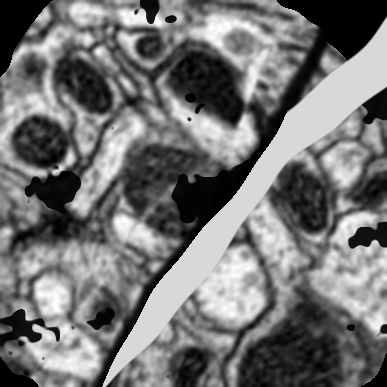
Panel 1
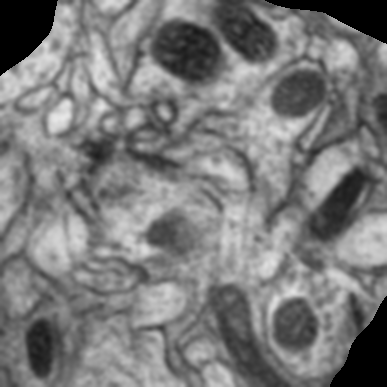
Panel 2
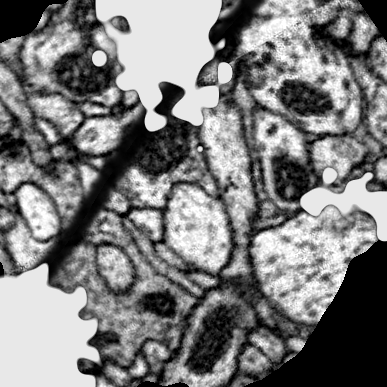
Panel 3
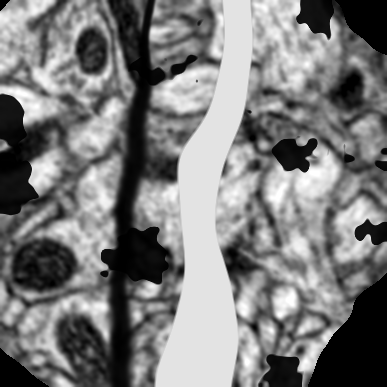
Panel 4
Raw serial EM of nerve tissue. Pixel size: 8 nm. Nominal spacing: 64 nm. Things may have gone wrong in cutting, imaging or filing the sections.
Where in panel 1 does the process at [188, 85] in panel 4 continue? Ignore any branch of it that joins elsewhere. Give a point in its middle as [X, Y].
[225, 277]

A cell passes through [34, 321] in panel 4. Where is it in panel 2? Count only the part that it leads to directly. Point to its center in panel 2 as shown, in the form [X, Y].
[300, 44]

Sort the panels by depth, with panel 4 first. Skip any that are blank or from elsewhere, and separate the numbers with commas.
4, 2, 3, 1

